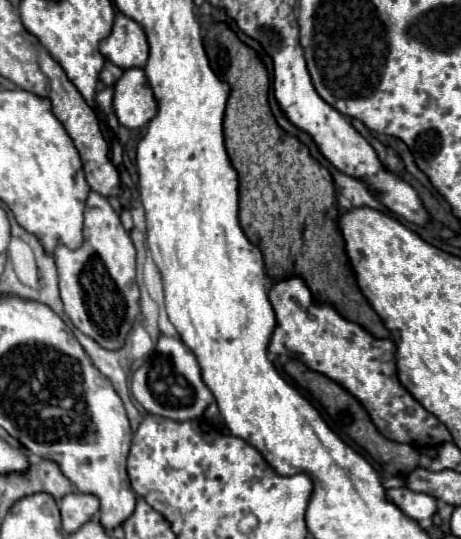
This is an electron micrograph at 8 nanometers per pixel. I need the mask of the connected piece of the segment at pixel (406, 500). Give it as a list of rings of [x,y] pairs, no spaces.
[[[407,487],[387,489],[387,497],[411,519],[423,521],[437,513],[437,499],[429,493],[417,493]]]

